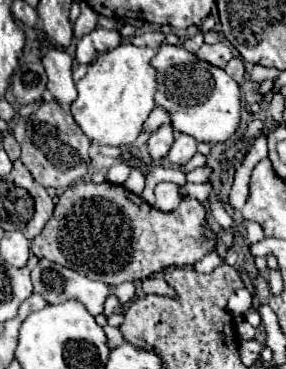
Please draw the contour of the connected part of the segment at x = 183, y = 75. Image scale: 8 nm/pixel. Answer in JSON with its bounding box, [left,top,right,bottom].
[150,43,240,143]

